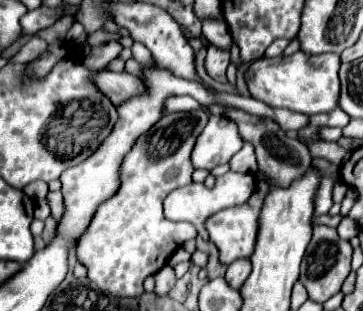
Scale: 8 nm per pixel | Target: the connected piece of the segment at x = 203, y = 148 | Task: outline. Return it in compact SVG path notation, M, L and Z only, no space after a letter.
M210 115L208 125L198 135L194 151L192 151L192 165L196 169L208 169L228 163L230 157L244 145L238 135L238 127L234 121L228 121L222 115Z

